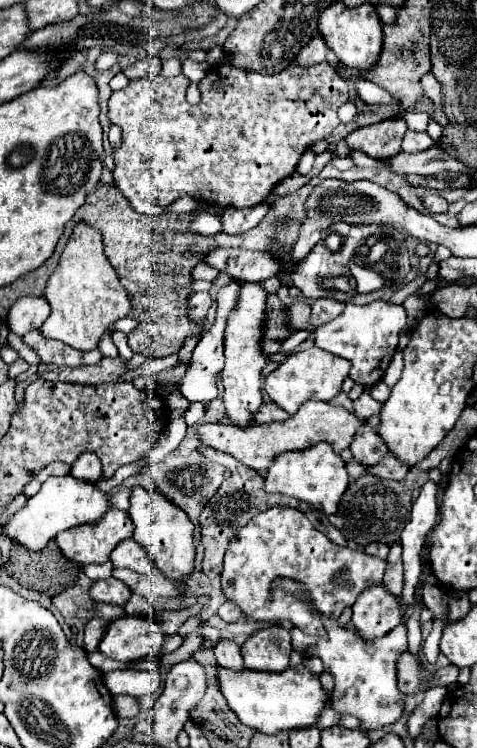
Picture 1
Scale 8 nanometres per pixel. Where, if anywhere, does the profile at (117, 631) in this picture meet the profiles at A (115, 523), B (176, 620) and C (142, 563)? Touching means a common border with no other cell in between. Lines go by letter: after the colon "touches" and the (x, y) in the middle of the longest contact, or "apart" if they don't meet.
A: apart
B: touches (159, 625)
C: apart

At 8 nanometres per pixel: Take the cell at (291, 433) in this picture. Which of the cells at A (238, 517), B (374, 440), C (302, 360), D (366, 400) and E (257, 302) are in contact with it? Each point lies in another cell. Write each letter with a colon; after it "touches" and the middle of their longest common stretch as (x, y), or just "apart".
A: touches (248, 466)
B: touches (355, 434)
C: touches (309, 400)
D: touches (358, 415)
E: touches (239, 426)

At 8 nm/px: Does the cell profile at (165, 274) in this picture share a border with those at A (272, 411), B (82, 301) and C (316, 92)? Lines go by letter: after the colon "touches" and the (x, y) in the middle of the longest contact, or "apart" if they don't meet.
A: apart
B: touches (109, 262)
C: touches (131, 206)

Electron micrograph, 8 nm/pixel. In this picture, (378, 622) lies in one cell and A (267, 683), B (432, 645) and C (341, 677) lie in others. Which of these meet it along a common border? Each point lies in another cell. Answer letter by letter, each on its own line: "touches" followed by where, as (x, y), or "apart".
A: apart
B: apart
C: touches (374, 637)

